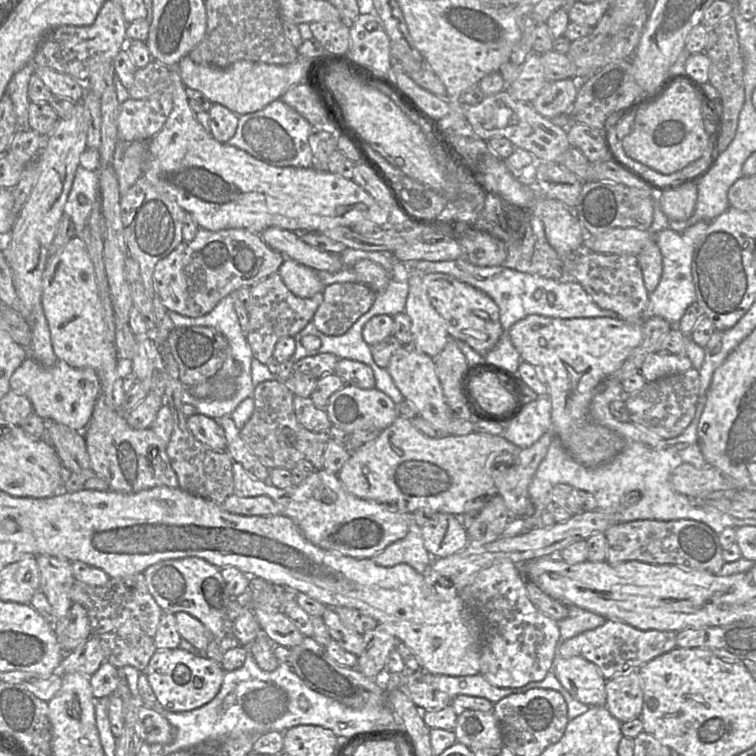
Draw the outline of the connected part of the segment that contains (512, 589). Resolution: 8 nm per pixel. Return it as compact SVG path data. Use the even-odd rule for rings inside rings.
M504 560L479 571L459 593L480 621L480 674L493 686L517 688L542 680L554 667L561 641L558 621L541 613L529 600L521 567Z

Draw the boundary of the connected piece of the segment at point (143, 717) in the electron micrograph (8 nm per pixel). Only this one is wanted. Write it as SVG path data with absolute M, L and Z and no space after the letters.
M141 706L138 710L136 731L149 744L171 743L177 733L166 718L146 706Z

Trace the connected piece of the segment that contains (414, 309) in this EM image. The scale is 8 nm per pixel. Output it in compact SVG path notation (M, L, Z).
M411 271L404 313L411 320L411 345L432 358L451 339L441 316L431 305L424 284L424 272Z

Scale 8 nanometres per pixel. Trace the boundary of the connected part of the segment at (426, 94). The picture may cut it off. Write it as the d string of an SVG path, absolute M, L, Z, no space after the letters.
M400 73L400 77L396 78L398 87L428 115L435 119L442 119L448 114L450 107L446 99L422 88L405 73Z

